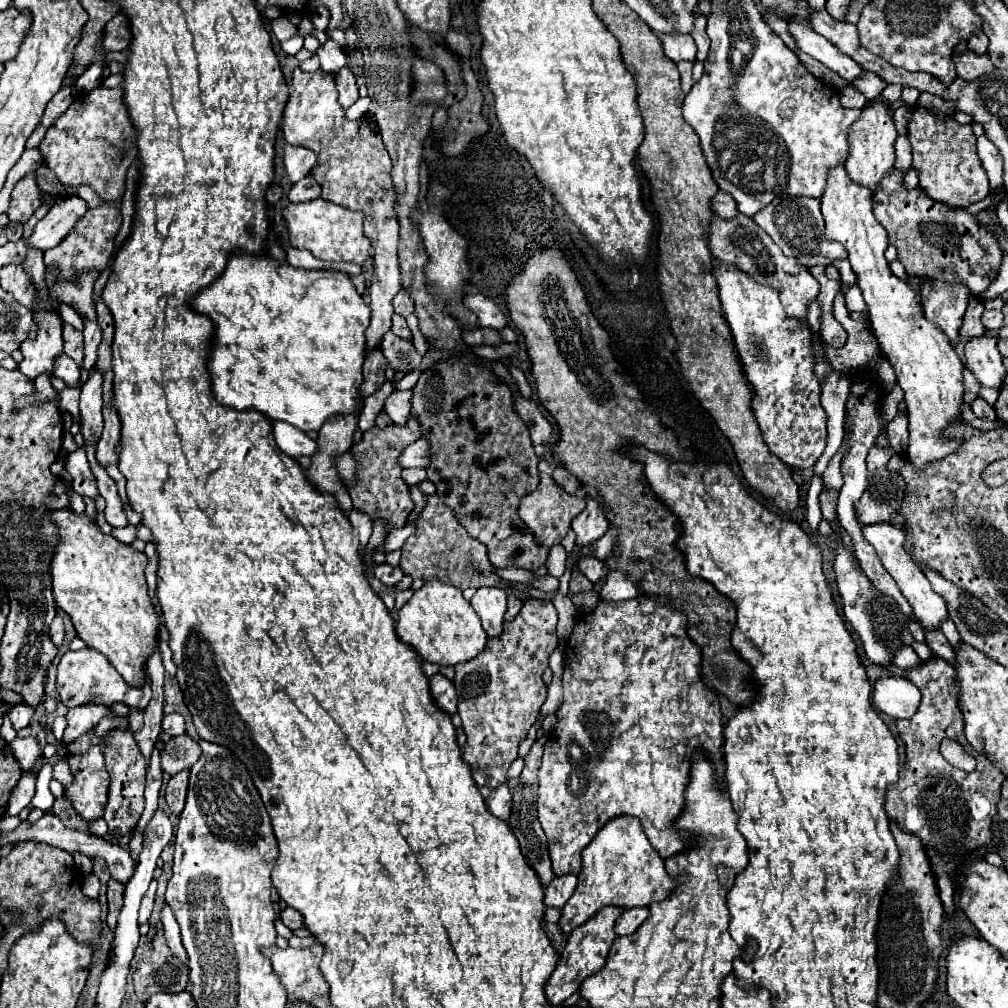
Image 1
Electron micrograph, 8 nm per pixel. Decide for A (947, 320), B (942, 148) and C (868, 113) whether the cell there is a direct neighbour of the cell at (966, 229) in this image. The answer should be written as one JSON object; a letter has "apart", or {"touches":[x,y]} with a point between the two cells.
{"A":{"touches":[954,283]},"B":{"touches":[939,201]},"C":{"touches":[882,179]}}

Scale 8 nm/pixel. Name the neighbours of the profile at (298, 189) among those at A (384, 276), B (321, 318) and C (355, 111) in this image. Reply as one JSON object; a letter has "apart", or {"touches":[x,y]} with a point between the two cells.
{"A":{"touches":[317,182]},"B":"apart","C":"apart"}

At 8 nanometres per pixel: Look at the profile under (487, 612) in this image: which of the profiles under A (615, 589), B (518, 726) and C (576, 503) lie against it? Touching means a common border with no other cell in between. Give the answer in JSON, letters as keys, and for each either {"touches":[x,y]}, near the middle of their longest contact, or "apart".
{"A":"apart","B":{"touches":[500,633]},"C":"apart"}

